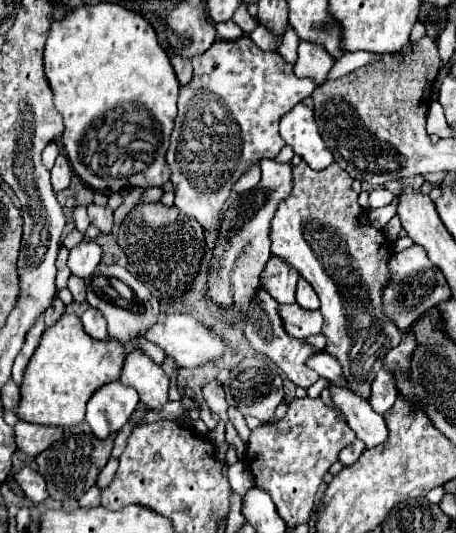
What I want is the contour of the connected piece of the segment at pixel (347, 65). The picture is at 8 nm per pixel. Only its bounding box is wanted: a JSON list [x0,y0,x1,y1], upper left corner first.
[328,52,382,80]

